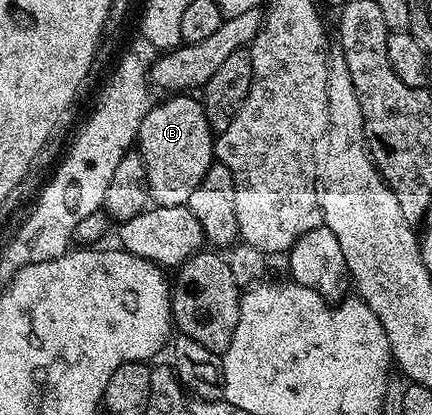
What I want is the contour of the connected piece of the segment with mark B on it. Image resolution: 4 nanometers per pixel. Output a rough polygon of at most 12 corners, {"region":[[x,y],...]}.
{"region":[[198,96],[141,119],[150,200],[185,205],[213,164]]}

